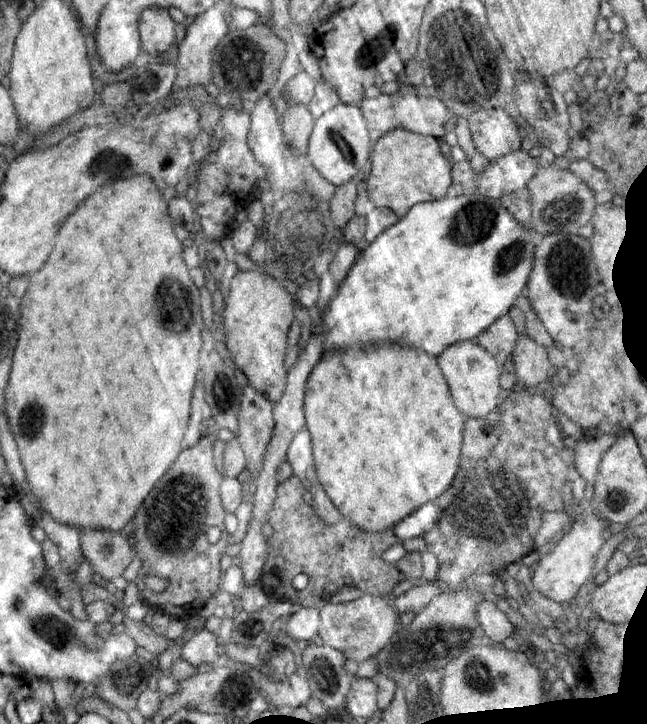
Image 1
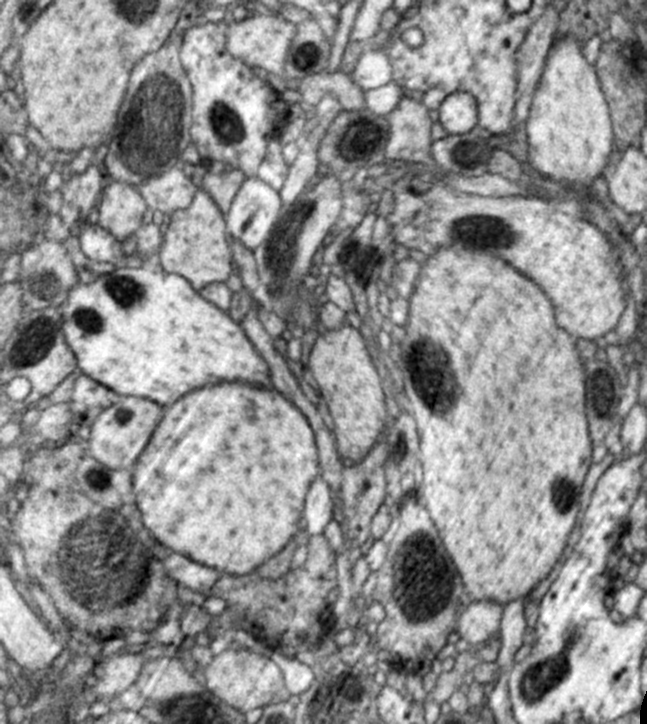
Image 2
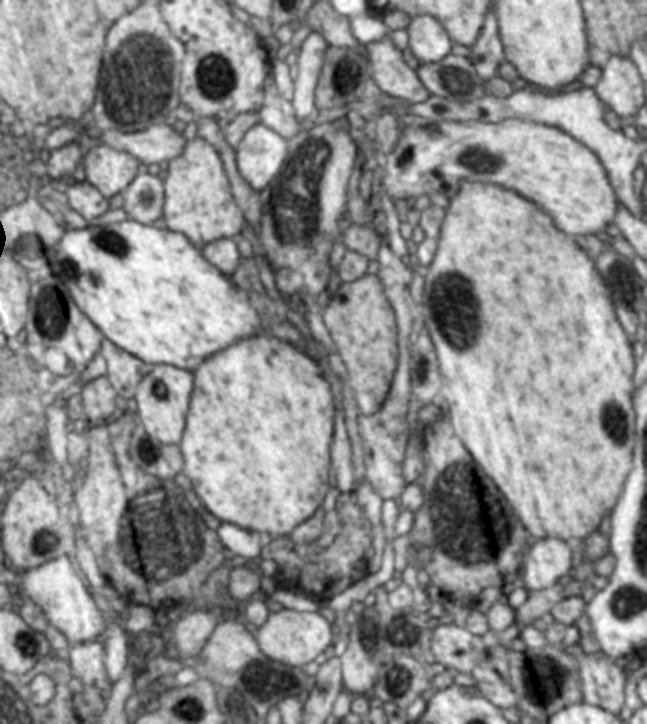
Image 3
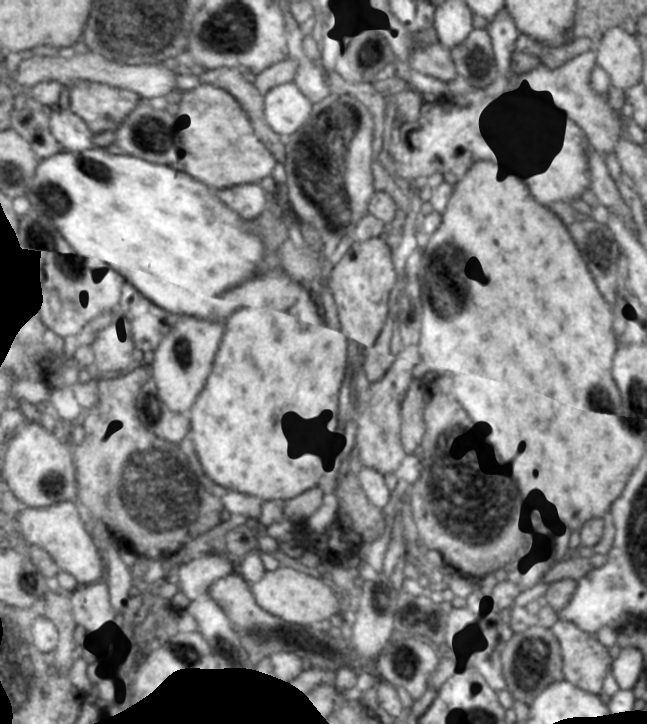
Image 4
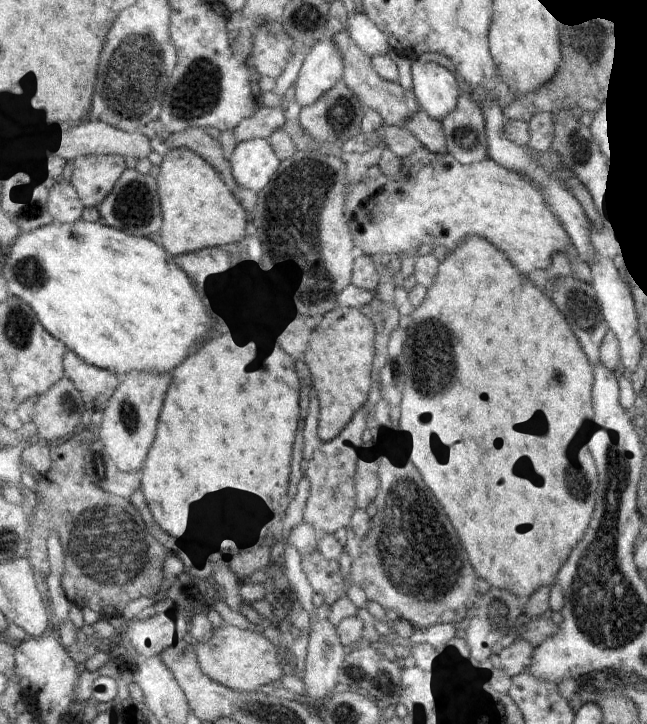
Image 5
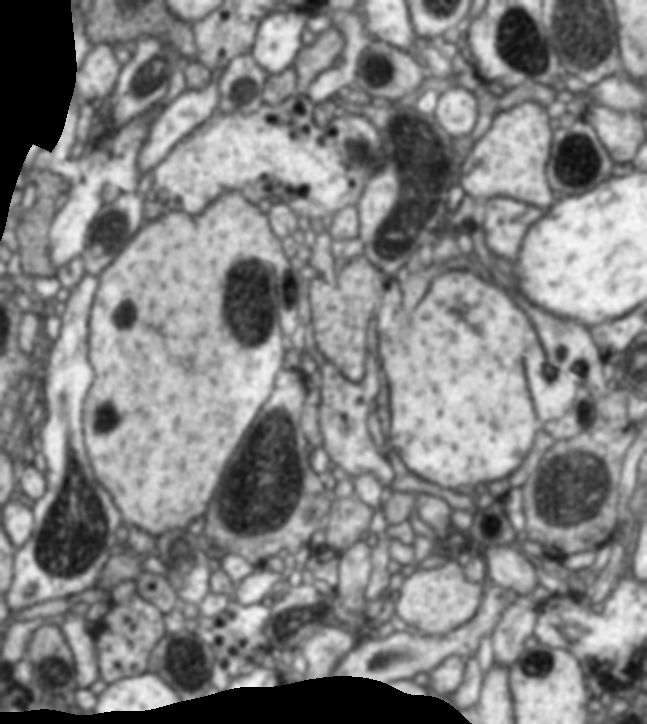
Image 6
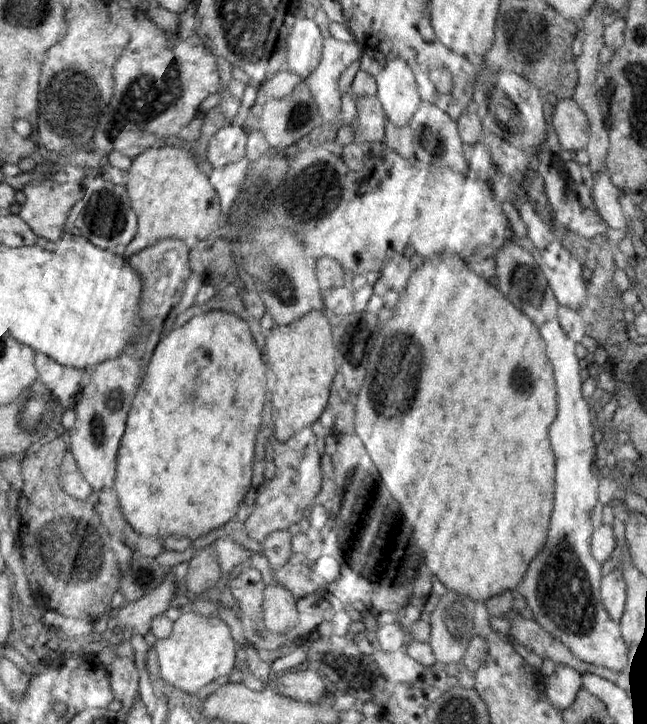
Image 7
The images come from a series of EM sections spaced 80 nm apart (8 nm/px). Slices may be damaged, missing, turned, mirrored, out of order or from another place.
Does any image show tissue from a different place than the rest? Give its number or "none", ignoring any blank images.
none

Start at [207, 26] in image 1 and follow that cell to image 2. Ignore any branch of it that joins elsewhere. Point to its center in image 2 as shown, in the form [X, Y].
[409, 143]

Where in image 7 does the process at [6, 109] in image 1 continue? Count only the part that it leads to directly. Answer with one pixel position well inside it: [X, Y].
[571, 125]

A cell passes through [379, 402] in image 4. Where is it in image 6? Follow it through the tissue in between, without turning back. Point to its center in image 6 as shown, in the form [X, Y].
[344, 405]

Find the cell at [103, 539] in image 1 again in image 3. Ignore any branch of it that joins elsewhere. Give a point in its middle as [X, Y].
[549, 559]

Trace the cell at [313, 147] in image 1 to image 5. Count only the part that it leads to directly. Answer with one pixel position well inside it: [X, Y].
[254, 164]

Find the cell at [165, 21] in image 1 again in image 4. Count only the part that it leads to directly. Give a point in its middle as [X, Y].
[452, 20]

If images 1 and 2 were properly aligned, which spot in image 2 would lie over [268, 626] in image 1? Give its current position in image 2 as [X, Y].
[331, 681]

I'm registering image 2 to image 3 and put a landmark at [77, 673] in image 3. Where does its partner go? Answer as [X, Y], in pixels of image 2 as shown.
[16, 691]

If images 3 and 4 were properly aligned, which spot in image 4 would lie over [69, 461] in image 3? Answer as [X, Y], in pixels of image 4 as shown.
[73, 408]

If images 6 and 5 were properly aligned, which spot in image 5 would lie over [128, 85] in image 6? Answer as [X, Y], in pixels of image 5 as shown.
[584, 140]

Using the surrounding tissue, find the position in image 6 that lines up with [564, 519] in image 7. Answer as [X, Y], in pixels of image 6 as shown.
[75, 461]

